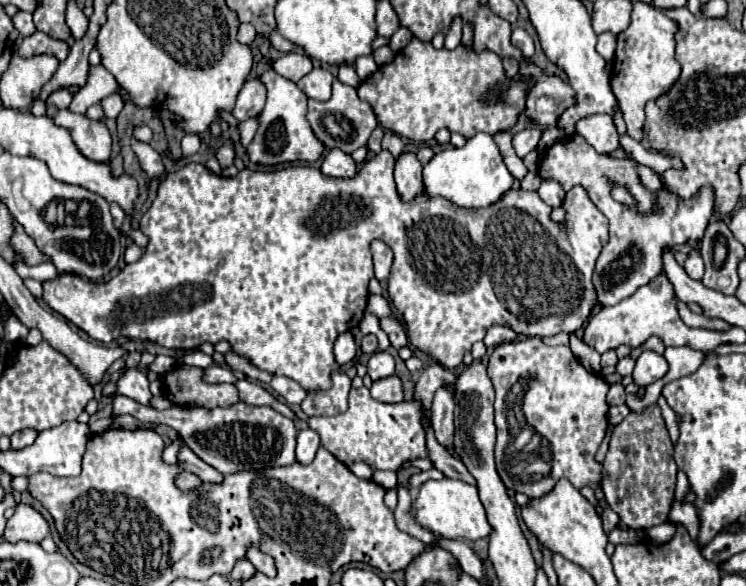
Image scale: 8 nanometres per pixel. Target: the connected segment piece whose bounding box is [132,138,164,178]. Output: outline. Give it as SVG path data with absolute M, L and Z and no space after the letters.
M132 138L132 150L134 150L134 154L138 156L142 170L144 170L150 178L160 178L160 176L164 174L162 156L160 156L156 150L152 150L148 144L136 142L134 138Z

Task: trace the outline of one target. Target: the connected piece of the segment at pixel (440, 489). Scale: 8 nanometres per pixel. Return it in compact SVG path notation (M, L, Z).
M442 478L442 480L428 480L420 486L418 498L416 498L416 520L430 532L442 536L442 538L452 538L452 540L466 540L474 542L484 536L492 534L492 526L486 520L484 506L478 498L476 486L470 486L462 480L452 480L452 478Z

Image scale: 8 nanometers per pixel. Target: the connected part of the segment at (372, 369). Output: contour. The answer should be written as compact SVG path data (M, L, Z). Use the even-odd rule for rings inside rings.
M374 352L367 363L367 374L372 380L388 378L394 374L394 358L388 352Z

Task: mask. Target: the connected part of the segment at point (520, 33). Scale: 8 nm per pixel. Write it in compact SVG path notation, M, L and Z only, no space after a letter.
M516 26L512 30L512 44L522 52L524 58L530 58L534 54L534 40L532 40L532 36L520 26Z

